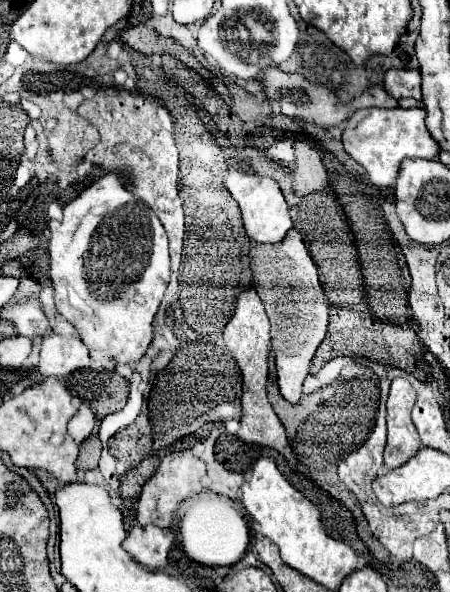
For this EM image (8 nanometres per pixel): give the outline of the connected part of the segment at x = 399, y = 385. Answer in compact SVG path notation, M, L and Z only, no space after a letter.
M396 377L390 385L390 395L386 403L388 443L384 449L384 463L388 469L396 469L404 465L422 447L418 431L410 419L410 411L414 403L416 403L416 393L412 385L406 379Z

